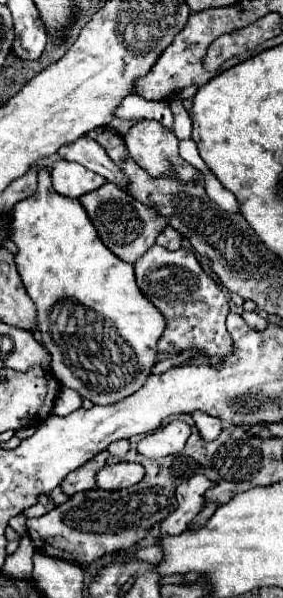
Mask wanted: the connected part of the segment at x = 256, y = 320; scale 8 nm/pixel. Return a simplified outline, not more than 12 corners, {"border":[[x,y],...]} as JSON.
{"border":[[243,311],[243,317],[253,329],[265,329],[267,319],[255,311]]}

